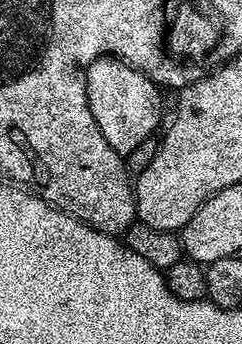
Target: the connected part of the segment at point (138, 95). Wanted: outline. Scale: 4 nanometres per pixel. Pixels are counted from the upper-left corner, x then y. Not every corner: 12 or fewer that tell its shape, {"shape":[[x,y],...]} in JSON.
{"shape":[[113,56],[85,68],[101,134],[130,154],[160,131],[163,96]]}

